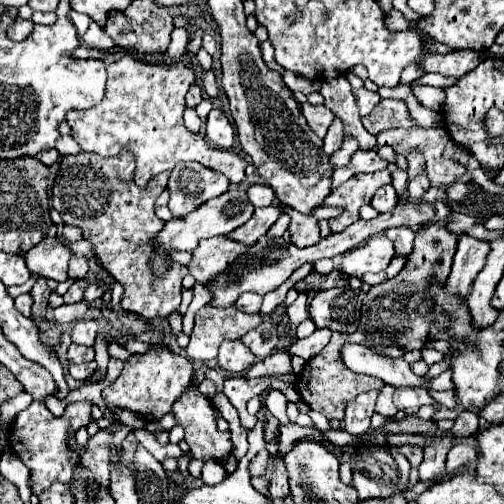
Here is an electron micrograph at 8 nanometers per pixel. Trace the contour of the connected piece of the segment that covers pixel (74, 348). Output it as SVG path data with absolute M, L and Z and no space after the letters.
M71 344L71 346L69 346L69 352L67 352L67 358L69 358L69 362L75 362L75 364L91 362L91 360L95 358L95 350L93 350L91 346Z

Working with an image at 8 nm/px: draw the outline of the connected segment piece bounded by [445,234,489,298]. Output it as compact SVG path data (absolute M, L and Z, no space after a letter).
M463 234L459 238L459 246L457 246L457 252L453 258L451 274L445 282L447 294L451 294L451 296L457 294L457 296L465 298L471 290L475 276L483 268L487 254L489 254L489 242Z

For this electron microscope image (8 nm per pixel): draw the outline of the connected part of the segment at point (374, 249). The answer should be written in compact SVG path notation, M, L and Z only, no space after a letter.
M375 234L369 244L343 254L341 268L349 276L363 276L365 272L381 272L395 256L395 246L385 234Z

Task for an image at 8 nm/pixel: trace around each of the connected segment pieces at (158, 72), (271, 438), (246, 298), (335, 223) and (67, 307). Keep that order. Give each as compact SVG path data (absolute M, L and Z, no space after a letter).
M87 46L75 48L71 56L99 58L107 66L107 88L101 104L89 110L69 110L69 114L65 114L65 122L71 126L71 136L81 150L99 156L115 156L123 148L129 148L137 160L137 186L145 186L159 172L173 170L177 162L199 162L219 174L225 174L233 184L245 180L247 162L241 156L231 150L211 148L203 136L193 134L183 126L185 94L195 82L193 64L185 60L153 64L123 50L101 52Z
M267 414L267 418L269 418L269 424L265 426L265 440L267 442L271 442L271 444L279 444L277 440L275 440L275 436L277 436L277 426L279 426L279 420L275 418L275 416L271 416L271 414Z
M245 292L241 294L241 298L237 298L237 308L241 312L247 312L247 314L257 314L259 308L261 308L261 302L263 302L263 296L261 294L253 294L253 292Z
M381 170L373 174L357 174L343 182L339 188L331 192L331 196L325 200L325 206L343 206L345 214L329 220L329 226L333 232L345 230L349 224L359 220L359 208L363 204L369 204L373 194L381 188L391 184L391 172Z
M81 300L81 302L74 304L63 304L53 314L55 314L55 322L69 324L69 322L75 322L75 320L83 320L87 310L89 310L89 302Z

